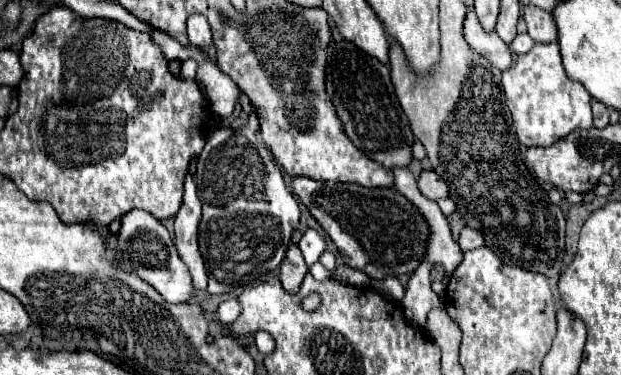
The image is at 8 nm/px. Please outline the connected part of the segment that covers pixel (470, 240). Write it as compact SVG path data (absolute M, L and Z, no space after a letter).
M465 227L459 235L459 243L461 243L461 249L467 251L467 249L475 249L475 247L481 247L485 245L485 237L479 235L477 229L471 229L471 227Z

